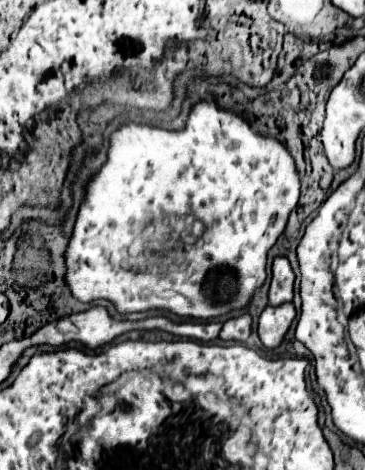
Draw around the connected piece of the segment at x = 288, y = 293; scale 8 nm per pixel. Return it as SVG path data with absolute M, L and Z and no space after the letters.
M276 256L272 262L272 280L268 288L268 302L272 306L280 306L284 302L292 302L292 286L294 272L286 256Z

